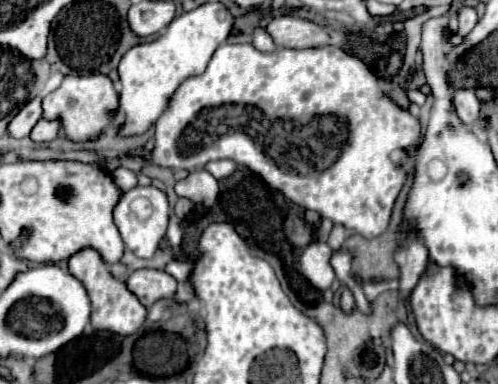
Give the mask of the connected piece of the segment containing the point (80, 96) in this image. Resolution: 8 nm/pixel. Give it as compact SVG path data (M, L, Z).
M67 75L63 83L43 99L43 117L45 119L61 119L63 133L73 141L87 141L95 139L103 127L113 121L117 109L117 91L113 83L105 75L87 75L87 77L73 77Z

